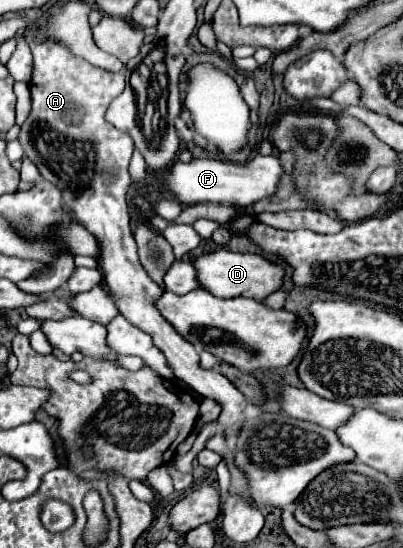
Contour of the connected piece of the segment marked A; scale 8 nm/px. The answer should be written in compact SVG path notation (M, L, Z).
M33 25L25 31L25 41L35 57L33 79L29 83L33 109L29 119L21 125L19 143L23 145L25 155L37 165L43 179L55 183L63 191L63 203L97 237L97 241L101 241L103 253L99 263L105 275L103 281L117 299L123 317L153 337L153 343L165 355L167 365L173 369L177 379L187 383L197 395L219 403L219 429L225 439L235 439L241 431L247 399L217 369L203 369L195 347L185 341L177 329L161 317L161 313L157 313L153 301L161 297L161 287L149 279L137 259L137 245L129 227L131 217L127 205L127 191L131 187L127 165L133 153L133 141L127 133L121 133L105 121L109 103L125 89L125 77L123 73L111 73L87 63L61 43L51 39L39 41L39 29L41 25Z

